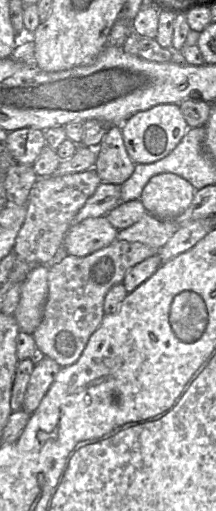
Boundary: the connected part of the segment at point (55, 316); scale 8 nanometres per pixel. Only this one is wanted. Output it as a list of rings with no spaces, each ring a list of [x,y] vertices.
[[[116,240],[87,256],[66,255],[59,262],[46,264],[49,265],[48,296],[42,321],[33,333],[36,347],[61,367],[76,362],[103,320],[107,292],[123,281],[131,267],[157,253],[159,249],[149,245]]]

